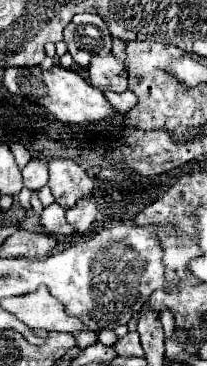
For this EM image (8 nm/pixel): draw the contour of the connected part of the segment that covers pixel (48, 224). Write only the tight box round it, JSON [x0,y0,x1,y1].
[40,202,74,236]

